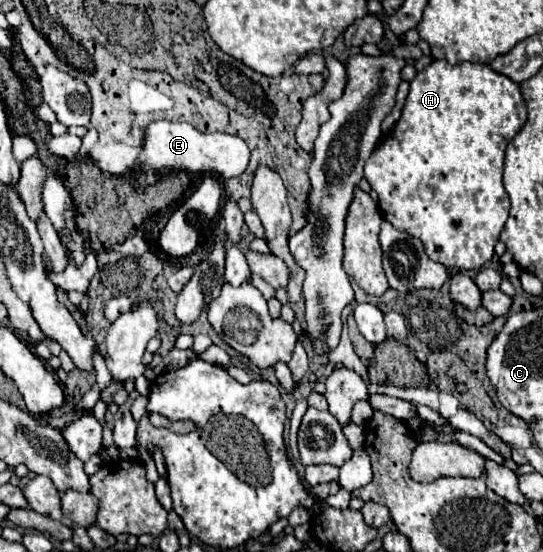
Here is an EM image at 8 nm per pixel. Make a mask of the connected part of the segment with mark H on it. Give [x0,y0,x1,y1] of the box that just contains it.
[365,60,527,270]

